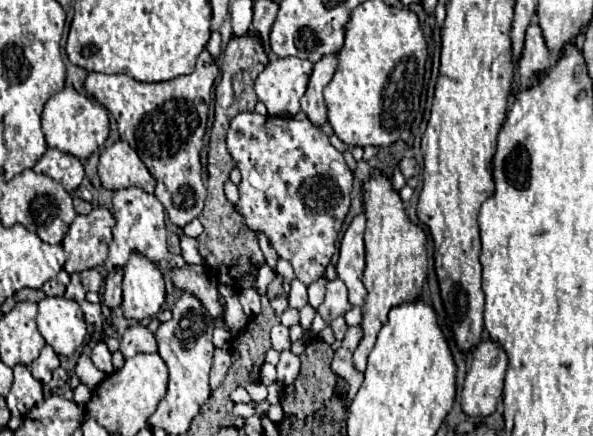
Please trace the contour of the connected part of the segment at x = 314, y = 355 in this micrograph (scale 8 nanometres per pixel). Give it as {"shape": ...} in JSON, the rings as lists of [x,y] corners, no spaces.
{"shape":[[[319,338],[309,340],[305,352],[301,354],[301,374],[291,386],[285,388],[285,394],[281,400],[281,406],[287,416],[305,420],[307,416],[311,416],[319,408],[323,408],[323,404],[331,398],[335,384],[337,384],[337,376],[331,370],[331,360],[333,360],[333,348],[327,342],[323,342]]]}

